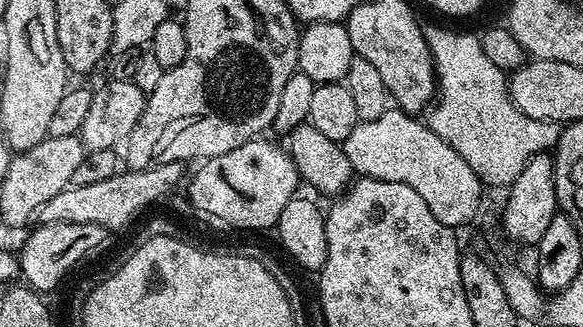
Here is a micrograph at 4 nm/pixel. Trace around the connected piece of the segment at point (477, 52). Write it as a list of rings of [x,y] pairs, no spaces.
[[[427,24],[424,27],[424,36],[431,51],[432,63],[435,65],[437,82],[436,100],[427,112],[429,115],[426,115],[428,128],[446,141],[470,165],[470,169],[479,177],[481,184],[494,187],[512,186],[529,160],[555,148],[561,124],[526,117],[514,105],[509,95],[507,74],[491,63],[490,57],[482,50],[477,34]]]

